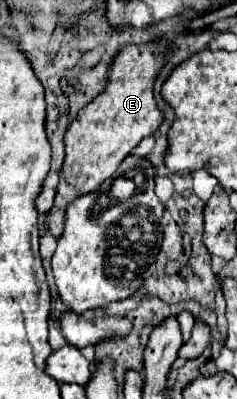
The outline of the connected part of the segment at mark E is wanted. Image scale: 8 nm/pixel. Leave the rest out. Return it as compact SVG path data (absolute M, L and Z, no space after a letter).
M156 39L142 45L120 47L120 53L116 53L108 71L106 89L92 103L80 109L78 117L70 123L64 135L66 157L60 171L56 201L46 223L46 227L52 231L54 237L62 235L66 221L66 207L76 199L76 195L98 189L100 181L112 177L118 165L124 161L124 157L146 135L154 133L164 121L164 115L154 99L154 81L164 63L170 59L172 51L174 51L172 43L164 39Z

